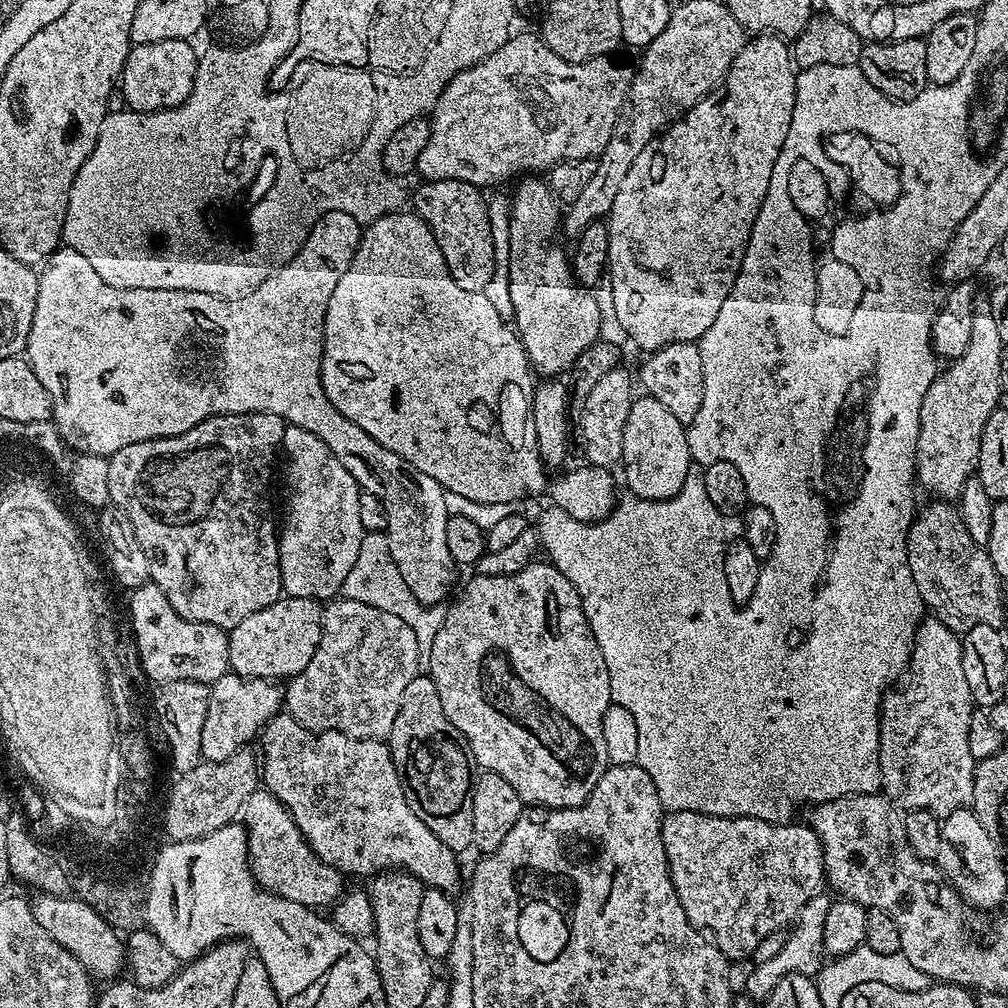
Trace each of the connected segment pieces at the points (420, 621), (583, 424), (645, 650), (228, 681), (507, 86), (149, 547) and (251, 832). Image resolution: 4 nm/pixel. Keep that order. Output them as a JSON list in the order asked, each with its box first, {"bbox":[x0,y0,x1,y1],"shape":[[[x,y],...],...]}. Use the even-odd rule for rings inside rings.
[{"bbox":[340,532,444,674],"shape":[[[365,532],[362,546],[358,550],[358,558],[354,566],[350,566],[350,574],[346,574],[346,582],[342,582],[340,596],[345,600],[366,602],[366,606],[374,606],[378,610],[386,610],[386,614],[398,614],[418,638],[419,673],[426,674],[430,664],[430,649],[434,637],[444,621],[443,605],[427,605],[418,602],[410,592],[410,586],[402,582],[402,574],[398,574],[398,566],[394,566],[394,558],[390,558],[390,546],[387,535],[383,532]]]},{"bbox":[579,366,634,469],"shape":[[[617,366],[610,369],[602,378],[598,378],[594,390],[586,394],[584,407],[579,409],[580,444],[584,447],[584,456],[589,465],[594,468],[611,469],[612,464],[619,465],[622,461],[622,434],[626,426],[626,418],[630,418],[630,406],[634,399],[632,392],[634,376]]]},{"bbox":[534,64,994,824],"shape":[[[851,64],[850,66],[810,66],[809,68],[801,68],[797,71],[794,118],[790,122],[790,134],[786,134],[786,142],[782,146],[782,154],[778,154],[778,162],[774,162],[774,174],[770,174],[770,190],[766,190],[766,198],[758,210],[758,217],[755,218],[754,227],[750,234],[750,242],[747,243],[746,254],[743,256],[742,266],[739,268],[738,278],[735,279],[734,286],[731,287],[730,294],[726,296],[726,301],[723,302],[722,308],[719,310],[718,317],[715,318],[713,325],[706,330],[706,334],[704,334],[697,343],[697,348],[702,354],[702,406],[699,408],[698,414],[695,415],[695,418],[691,421],[686,430],[688,434],[688,449],[692,454],[693,461],[697,465],[700,464],[700,466],[708,467],[714,462],[733,463],[734,466],[737,466],[738,470],[741,471],[742,480],[746,484],[749,501],[752,504],[766,507],[766,510],[769,510],[770,514],[774,517],[776,541],[774,542],[772,552],[768,555],[767,560],[763,561],[760,573],[758,574],[758,586],[754,586],[754,594],[752,597],[749,598],[745,604],[739,606],[734,602],[734,598],[730,598],[730,590],[726,586],[726,574],[724,573],[724,549],[726,547],[726,540],[723,540],[723,538],[720,537],[720,528],[718,525],[708,524],[708,520],[721,519],[722,514],[716,509],[714,502],[710,502],[710,498],[706,498],[704,477],[699,471],[689,471],[686,482],[682,486],[682,490],[678,490],[678,494],[674,494],[668,500],[621,499],[616,507],[608,513],[607,518],[604,520],[597,520],[595,524],[587,524],[578,518],[574,518],[570,514],[566,514],[566,510],[562,510],[555,506],[548,506],[548,509],[541,514],[540,521],[535,521],[534,527],[540,536],[541,549],[543,549],[545,553],[548,551],[547,559],[578,590],[580,601],[582,602],[582,610],[586,614],[586,622],[590,622],[590,630],[594,634],[594,638],[602,650],[602,658],[606,658],[606,674],[610,674],[610,694],[612,695],[612,703],[617,704],[618,706],[624,706],[627,710],[630,710],[630,712],[634,714],[635,725],[638,726],[638,754],[635,763],[639,764],[642,770],[646,770],[646,774],[650,774],[650,778],[654,782],[654,790],[660,799],[661,809],[667,810],[668,812],[690,810],[691,812],[705,812],[711,816],[749,816],[750,818],[762,818],[771,824],[787,824],[793,817],[795,817],[792,815],[795,814],[796,807],[798,807],[799,804],[815,806],[821,804],[823,800],[837,800],[843,796],[853,796],[854,794],[862,794],[863,792],[876,794],[881,791],[880,702],[889,685],[899,681],[902,673],[907,669],[908,662],[912,659],[912,647],[916,641],[916,632],[920,628],[921,619],[926,612],[924,603],[920,601],[918,586],[914,586],[914,574],[910,574],[910,562],[908,561],[908,531],[912,525],[914,509],[917,507],[915,500],[916,492],[918,493],[918,481],[916,479],[916,447],[918,446],[918,434],[920,433],[920,411],[922,410],[922,400],[926,398],[926,392],[930,390],[930,386],[938,374],[938,367],[936,368],[938,357],[936,352],[932,349],[932,323],[934,322],[934,318],[938,311],[938,296],[936,300],[937,281],[934,279],[934,273],[937,271],[940,255],[944,253],[946,246],[952,241],[952,236],[956,233],[956,227],[962,222],[962,218],[966,218],[966,214],[970,214],[970,210],[974,210],[974,206],[978,206],[978,198],[982,198],[982,194],[986,194],[986,186],[990,186],[990,182],[994,175],[993,165],[983,164],[983,162],[976,157],[975,150],[977,151],[977,149],[974,147],[974,140],[970,135],[970,132],[968,136],[968,115],[970,115],[971,112],[974,112],[974,104],[972,108],[972,99],[974,99],[975,96],[977,99],[978,96],[978,86],[976,90],[976,80],[972,75],[973,73],[971,71],[966,71],[962,74],[958,74],[958,78],[952,84],[932,84],[926,90],[922,90],[922,94],[918,94],[918,98],[910,98],[909,100],[891,100],[886,94],[882,94],[877,88],[870,86],[866,74],[862,74],[862,70],[855,64]],[[833,132],[857,132],[859,135],[868,136],[869,139],[879,142],[881,145],[889,144],[889,146],[896,151],[897,157],[895,156],[895,159],[898,161],[900,181],[902,182],[900,196],[891,207],[870,210],[874,212],[868,212],[859,219],[848,218],[840,223],[834,230],[832,236],[833,259],[835,261],[840,260],[843,264],[850,262],[850,266],[854,266],[854,270],[856,270],[865,280],[865,282],[862,282],[862,304],[858,304],[856,318],[852,320],[851,332],[848,333],[848,337],[845,340],[838,340],[840,336],[833,337],[828,336],[828,334],[822,334],[820,330],[826,330],[826,328],[816,326],[816,324],[818,324],[818,318],[816,318],[814,314],[811,314],[812,292],[814,292],[816,278],[818,278],[818,274],[821,272],[822,268],[820,264],[816,265],[814,262],[811,240],[812,232],[808,222],[816,222],[819,221],[820,218],[814,211],[805,210],[803,214],[800,214],[800,212],[794,208],[796,199],[793,198],[793,190],[789,188],[789,177],[791,177],[793,169],[802,162],[809,168],[819,169],[819,175],[826,178],[826,185],[828,185],[830,189],[835,189],[837,187],[835,176],[829,170],[832,163],[829,156],[827,156],[824,141],[824,139],[829,137]]]},{"bbox":[201,674,286,763],"shape":[[[229,674],[210,685],[206,722],[202,722],[201,757],[207,763],[222,762],[235,752],[253,743],[261,731],[276,716],[281,715],[286,692],[279,683],[270,680],[254,680]]]},{"bbox":[416,35,633,186],"shape":[[[513,35],[502,46],[498,46],[498,50],[494,50],[494,54],[490,54],[482,62],[454,74],[454,78],[448,83],[446,90],[442,90],[439,102],[430,113],[432,126],[430,142],[426,142],[426,150],[422,150],[422,154],[418,154],[416,172],[419,175],[422,174],[421,177],[424,180],[461,180],[477,186],[485,186],[484,184],[496,184],[499,180],[508,180],[511,176],[544,174],[549,168],[560,164],[563,160],[590,160],[599,157],[606,142],[610,142],[610,134],[614,134],[616,119],[620,117],[620,107],[624,105],[624,100],[628,97],[628,87],[632,85],[633,75],[633,65],[619,64],[612,56],[599,56],[598,59],[590,60],[587,64],[575,64],[558,58],[558,54],[554,54],[554,50],[547,48],[539,35]]]},{"bbox":[107,412,286,630],"shape":[[[269,412],[211,416],[198,422],[198,426],[186,430],[186,434],[134,442],[130,446],[122,446],[122,450],[107,457],[110,501],[115,507],[122,509],[126,518],[130,518],[130,526],[134,526],[134,538],[138,538],[138,546],[142,546],[142,554],[146,554],[148,559],[149,581],[156,584],[158,590],[162,590],[166,602],[170,602],[170,606],[182,618],[231,630],[238,626],[238,622],[242,622],[242,618],[250,618],[250,614],[258,614],[258,610],[266,610],[266,606],[281,599],[278,524],[277,521],[275,524],[270,517],[264,516],[264,507],[268,504],[268,487],[272,484],[272,463],[276,460],[276,452],[278,456],[278,449],[284,443],[285,427],[286,421],[281,416]]]},{"bbox":[242,790,345,910],"shape":[[[258,790],[250,794],[242,809],[242,823],[248,833],[248,863],[252,865],[252,877],[259,887],[282,898],[290,898],[290,902],[302,902],[302,906],[317,910],[323,909],[323,904],[335,905],[344,895],[345,873],[322,862],[322,858],[314,854],[311,846],[304,841],[294,818],[274,793]]]}]

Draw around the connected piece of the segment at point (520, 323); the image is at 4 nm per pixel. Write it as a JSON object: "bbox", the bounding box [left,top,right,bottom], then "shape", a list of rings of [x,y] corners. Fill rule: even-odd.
{"bbox":[510,178,601,378],"shape":[[[524,178],[520,182],[516,193],[510,196],[510,302],[514,302],[514,327],[533,369],[541,377],[556,378],[571,369],[586,346],[601,339],[600,304],[589,289],[577,284],[576,277],[572,275],[569,253],[552,244],[556,240],[556,232],[558,236],[562,228],[562,208],[556,195],[548,188],[547,179]]]}

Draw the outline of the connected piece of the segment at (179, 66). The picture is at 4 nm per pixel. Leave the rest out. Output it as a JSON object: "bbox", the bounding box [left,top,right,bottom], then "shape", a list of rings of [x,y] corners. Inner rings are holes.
{"bbox":[118,40,198,112],"shape":[[[163,40],[162,42],[150,42],[149,44],[132,44],[131,47],[129,47],[128,50],[128,57],[126,58],[126,62],[124,63],[124,72],[122,75],[120,75],[119,81],[118,81],[118,88],[124,92],[125,96],[125,102],[127,104],[127,107],[131,109],[133,112],[164,112],[167,110],[167,108],[176,108],[181,104],[182,102],[186,102],[186,98],[190,96],[190,90],[194,90],[194,78],[196,77],[196,61],[198,59],[198,52],[197,49],[192,49],[193,45],[189,43],[187,40]]]}

